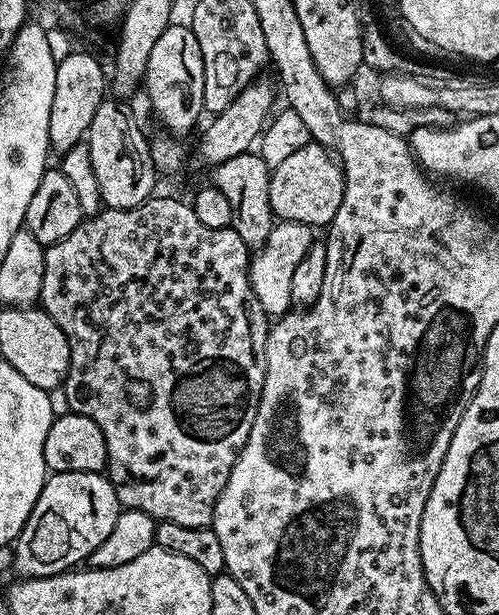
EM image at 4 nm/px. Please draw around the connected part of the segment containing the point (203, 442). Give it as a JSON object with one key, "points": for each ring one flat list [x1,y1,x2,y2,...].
{"points":[[152,196,147,201,134,206,128,210,113,210,104,208,98,214,90,215,75,231,65,240,57,244,46,247,43,252,43,263,45,272,43,273,43,293,41,295,42,309,46,310,53,320,57,320,57,328,65,332,65,340,69,340,69,372,67,378,63,381,61,387,62,397,69,404,71,413,89,416,97,428,101,428,101,436,105,436,105,448,107,449,107,465,105,467,106,477,111,479,115,495,119,501,120,507,124,510,140,510,145,512,151,518,161,522,172,522,173,524,185,524,185,528,201,528,210,526,213,516,215,515,215,505,233,472,233,464,237,464,241,448,245,440,249,440,249,432,253,428,253,420,257,416,257,404,263,391,263,381,265,380,265,344,267,343,267,332,269,329,269,315,261,308,257,296,251,287,251,272,249,269,249,251,247,245,237,236,235,227,230,225,225,228,205,228,201,220,197,220,197,212,194,205,178,202,175,198,158,198]]}

